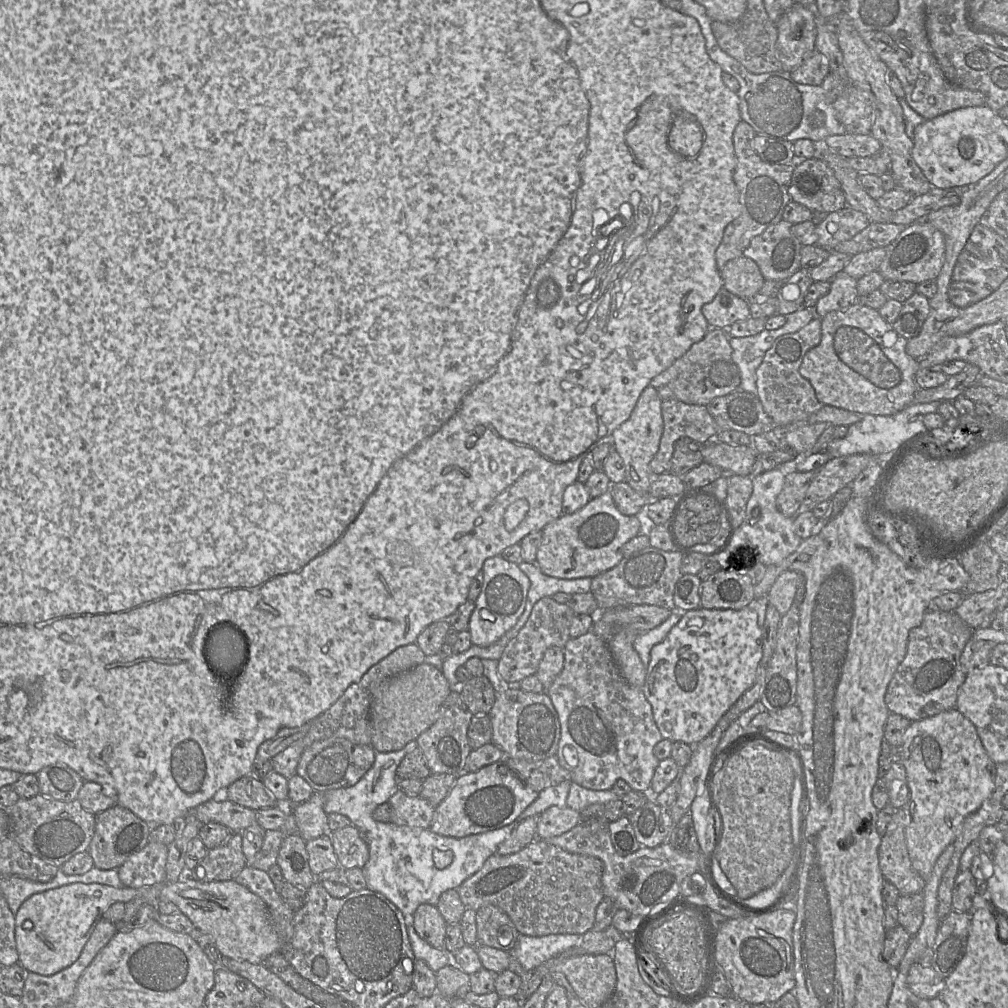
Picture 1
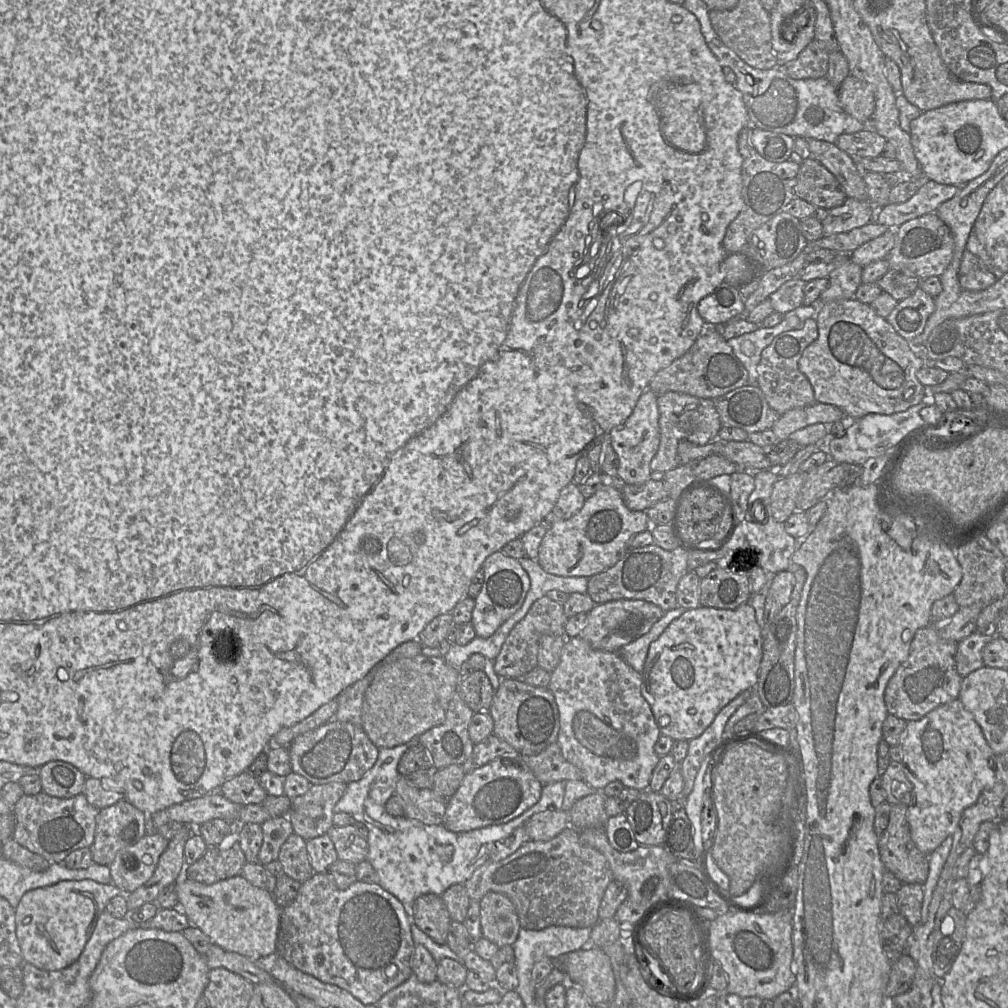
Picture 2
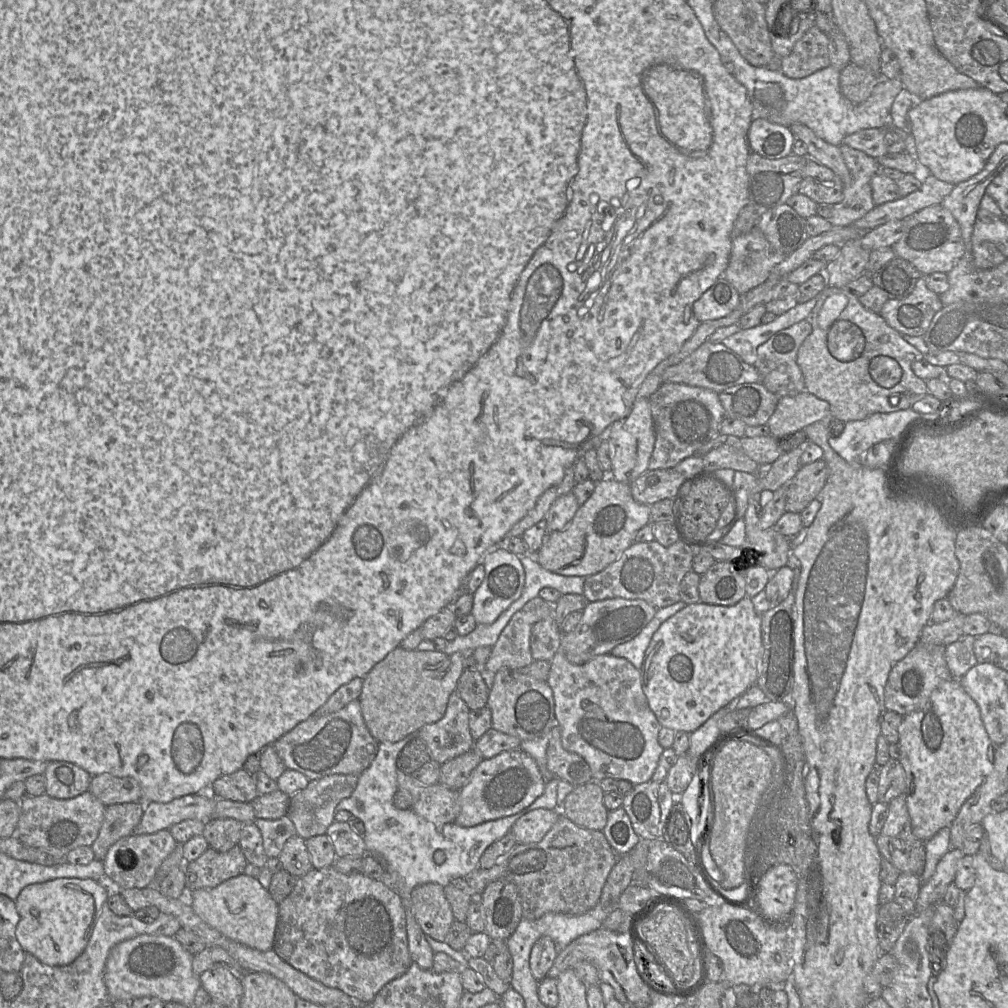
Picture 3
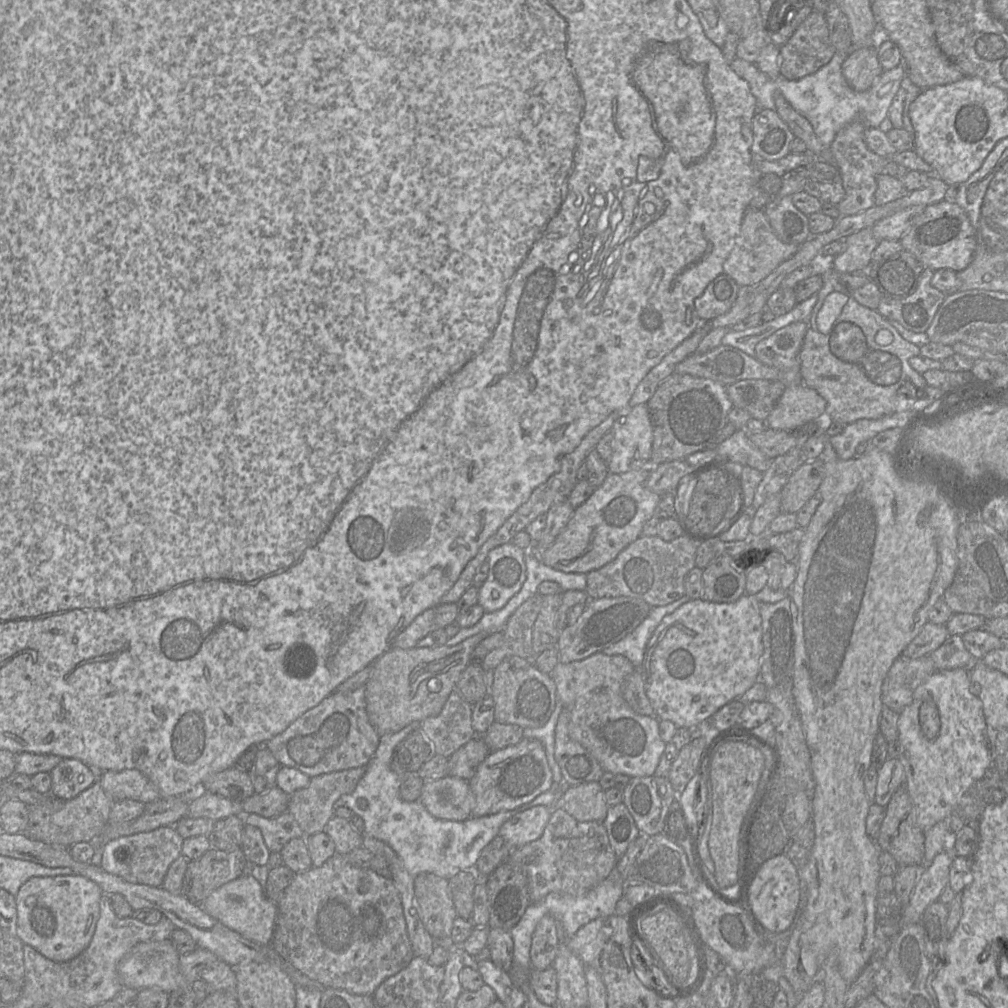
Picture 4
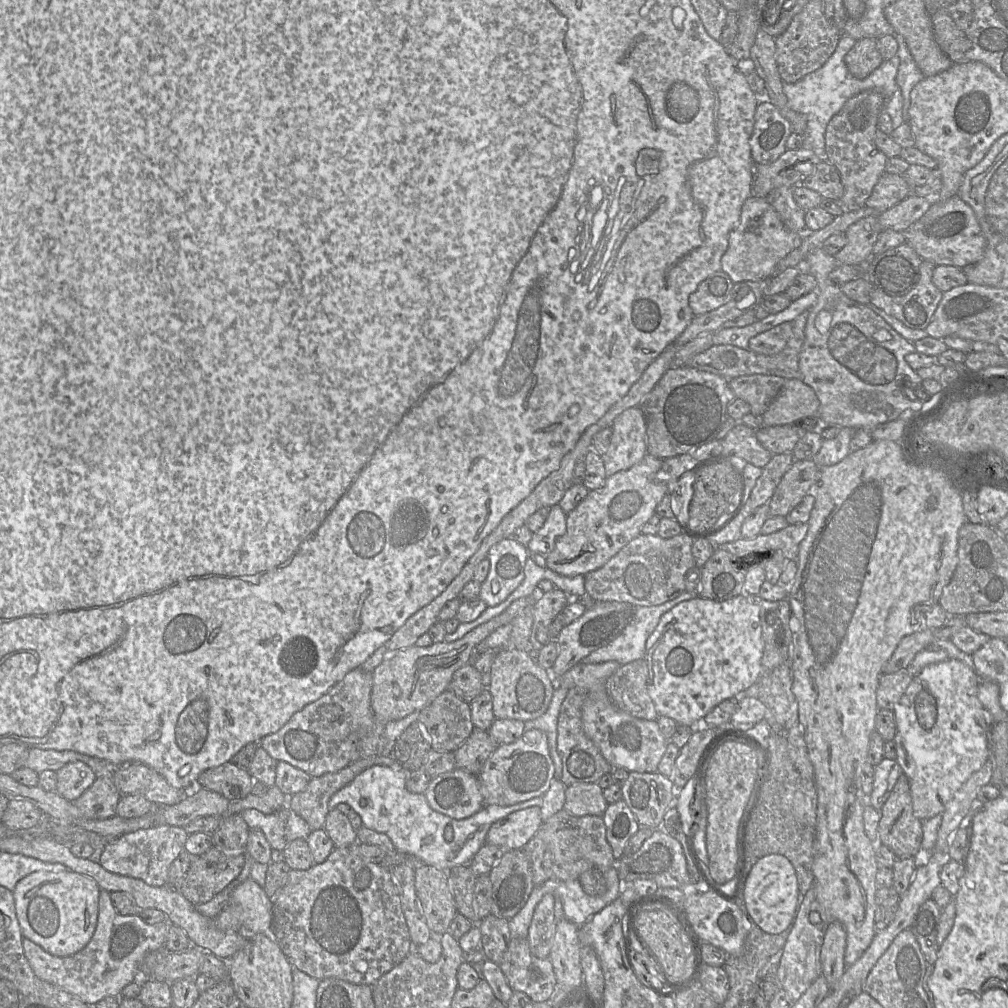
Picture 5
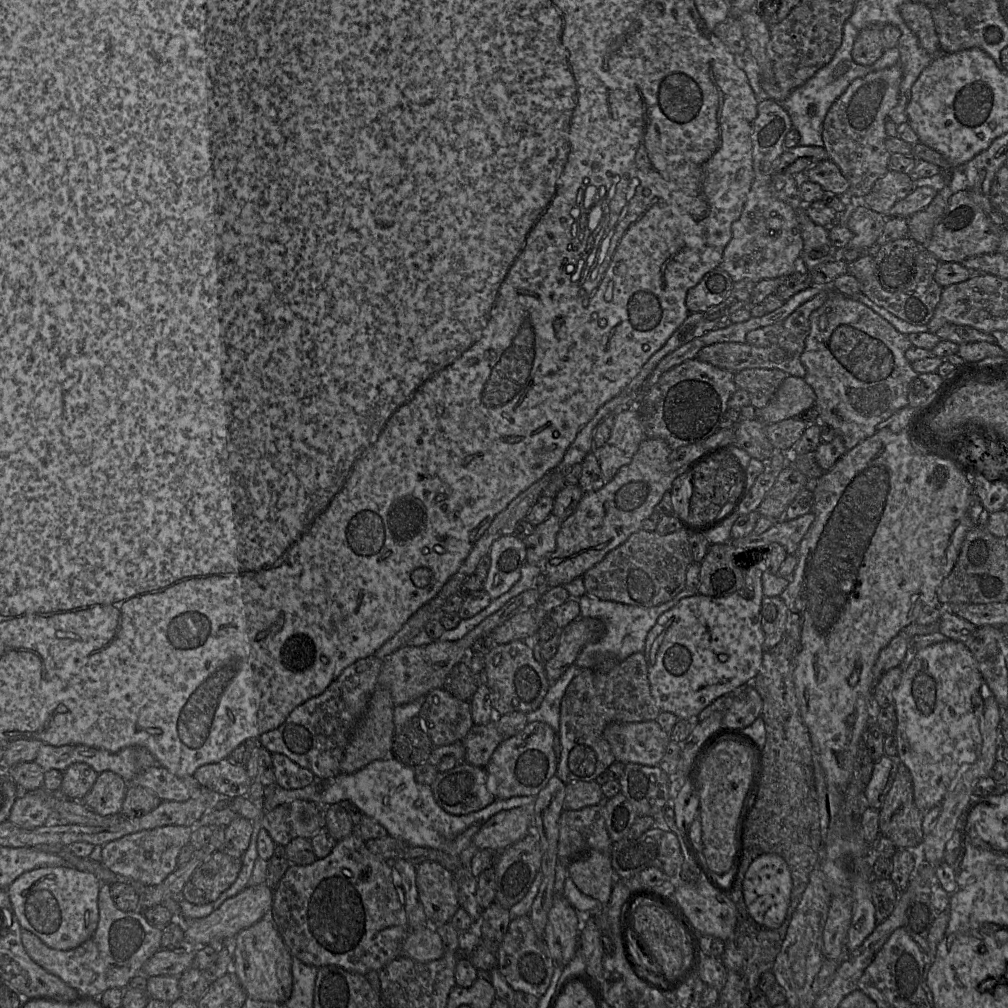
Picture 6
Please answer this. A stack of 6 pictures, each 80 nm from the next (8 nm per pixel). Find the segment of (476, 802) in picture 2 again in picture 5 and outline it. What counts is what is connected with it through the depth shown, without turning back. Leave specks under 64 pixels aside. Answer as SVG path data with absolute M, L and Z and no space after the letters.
M538 729L524 731L522 736L510 744L498 745L486 760L478 775L480 791L484 806L510 806L532 798L542 796L550 787L554 779L554 764L550 757L546 734Z

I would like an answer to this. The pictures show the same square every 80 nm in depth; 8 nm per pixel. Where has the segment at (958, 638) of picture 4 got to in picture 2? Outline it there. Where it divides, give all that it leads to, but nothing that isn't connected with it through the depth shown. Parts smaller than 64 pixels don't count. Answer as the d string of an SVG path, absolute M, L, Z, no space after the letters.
M976 630L960 642L958 642L955 656L956 668L961 677L985 666L982 652L984 647L1000 637L998 633L981 634Z

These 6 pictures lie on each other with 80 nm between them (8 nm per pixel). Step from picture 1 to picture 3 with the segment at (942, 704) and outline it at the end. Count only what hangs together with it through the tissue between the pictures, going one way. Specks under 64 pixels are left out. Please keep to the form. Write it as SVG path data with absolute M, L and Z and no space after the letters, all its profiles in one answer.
M918 641L916 646L890 671L885 686L886 710L905 716L921 709L931 693L942 683L952 680L945 658L945 646L933 645Z

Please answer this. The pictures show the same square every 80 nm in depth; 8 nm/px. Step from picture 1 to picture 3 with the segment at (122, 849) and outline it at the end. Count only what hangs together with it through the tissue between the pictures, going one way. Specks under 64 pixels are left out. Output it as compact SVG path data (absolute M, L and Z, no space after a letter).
M129 802L106 806L104 820L96 840L91 845L94 859L105 859L108 849L121 838L134 834L141 821L145 805Z

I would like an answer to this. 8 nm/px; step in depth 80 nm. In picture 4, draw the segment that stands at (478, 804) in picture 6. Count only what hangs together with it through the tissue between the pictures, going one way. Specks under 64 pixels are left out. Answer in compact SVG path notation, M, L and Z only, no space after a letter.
M450 775L425 782L417 801L437 819L459 822L471 816L475 805L468 781Z

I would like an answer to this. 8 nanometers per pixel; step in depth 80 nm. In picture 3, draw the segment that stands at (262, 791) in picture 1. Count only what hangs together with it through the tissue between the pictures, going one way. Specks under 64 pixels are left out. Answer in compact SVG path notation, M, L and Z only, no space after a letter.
M243 769L217 778L211 784L208 793L217 799L248 803L259 795L255 776L248 774Z

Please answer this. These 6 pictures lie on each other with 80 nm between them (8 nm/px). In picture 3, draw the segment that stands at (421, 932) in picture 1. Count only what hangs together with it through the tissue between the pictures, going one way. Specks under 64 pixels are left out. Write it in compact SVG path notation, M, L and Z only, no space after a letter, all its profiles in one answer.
M432 882L415 887L410 896L410 905L425 935L445 942L455 918L444 887Z

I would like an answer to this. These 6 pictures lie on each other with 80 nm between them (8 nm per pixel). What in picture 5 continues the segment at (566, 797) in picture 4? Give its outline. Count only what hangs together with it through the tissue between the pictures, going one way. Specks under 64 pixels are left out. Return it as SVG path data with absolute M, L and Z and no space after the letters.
M578 783L565 789L563 809L571 815L602 817L607 805L603 797L603 789L597 783Z

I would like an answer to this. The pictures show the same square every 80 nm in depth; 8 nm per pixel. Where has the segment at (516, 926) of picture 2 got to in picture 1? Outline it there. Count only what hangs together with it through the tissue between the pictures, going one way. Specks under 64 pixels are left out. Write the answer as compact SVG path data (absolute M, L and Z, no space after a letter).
M486 905L476 911L478 945L511 951L520 935L510 917L500 908Z

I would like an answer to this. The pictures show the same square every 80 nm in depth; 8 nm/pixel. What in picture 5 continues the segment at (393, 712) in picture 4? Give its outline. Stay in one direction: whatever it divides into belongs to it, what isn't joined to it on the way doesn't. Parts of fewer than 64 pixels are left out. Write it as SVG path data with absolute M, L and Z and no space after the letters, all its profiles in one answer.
M534 593L513 601L507 609L491 620L477 626L461 639L433 643L429 646L410 646L389 653L372 673L371 708L380 723L400 720L420 711L438 695L449 689L454 672L468 664L472 649L494 630L510 623L525 607L534 605L540 597Z

